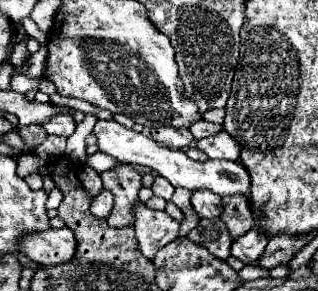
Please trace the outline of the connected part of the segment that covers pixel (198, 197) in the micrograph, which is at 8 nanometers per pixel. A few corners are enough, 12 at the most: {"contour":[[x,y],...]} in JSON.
{"contour":[[207,190],[193,192],[193,208],[201,218],[219,218],[223,202]]}

